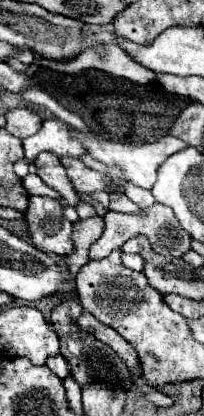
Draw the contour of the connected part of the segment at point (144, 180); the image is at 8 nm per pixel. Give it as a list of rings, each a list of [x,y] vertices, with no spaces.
[[[73,130],[73,134],[87,146],[87,154],[105,162],[105,164],[117,164],[123,168],[125,172],[125,178],[141,188],[153,188],[155,180],[157,180],[157,168],[161,166],[161,162],[165,158],[169,158],[171,154],[187,148],[187,142],[179,140],[177,136],[171,136],[171,134],[165,135],[165,138],[161,140],[155,140],[155,142],[147,142],[147,144],[121,144],[121,142],[103,142],[103,140],[95,140],[87,134],[81,134],[77,130]]]

